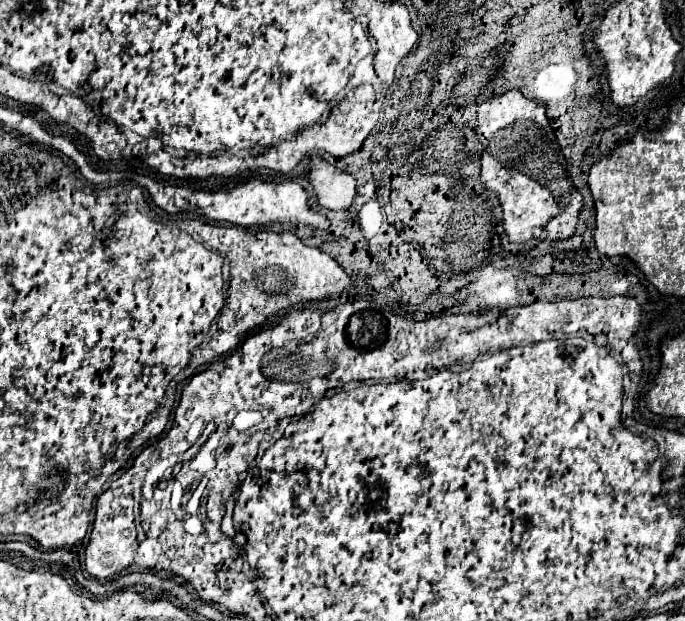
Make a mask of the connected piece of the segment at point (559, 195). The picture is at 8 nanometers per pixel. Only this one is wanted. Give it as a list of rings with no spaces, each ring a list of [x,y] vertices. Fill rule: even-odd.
[[[514,88],[498,98],[482,102],[476,112],[476,122],[478,124],[474,128],[474,134],[484,148],[480,154],[480,182],[486,186],[486,190],[496,192],[504,212],[502,226],[510,242],[528,242],[532,238],[556,242],[574,236],[578,214],[584,206],[584,196],[572,184],[572,178],[564,168],[566,158],[546,116],[546,106],[528,100],[518,88]]]

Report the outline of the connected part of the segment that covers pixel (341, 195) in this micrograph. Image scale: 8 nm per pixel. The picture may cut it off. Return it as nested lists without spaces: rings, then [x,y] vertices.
[[[320,156],[308,162],[308,180],[316,192],[318,204],[330,210],[346,210],[356,196],[354,176],[338,170]]]

